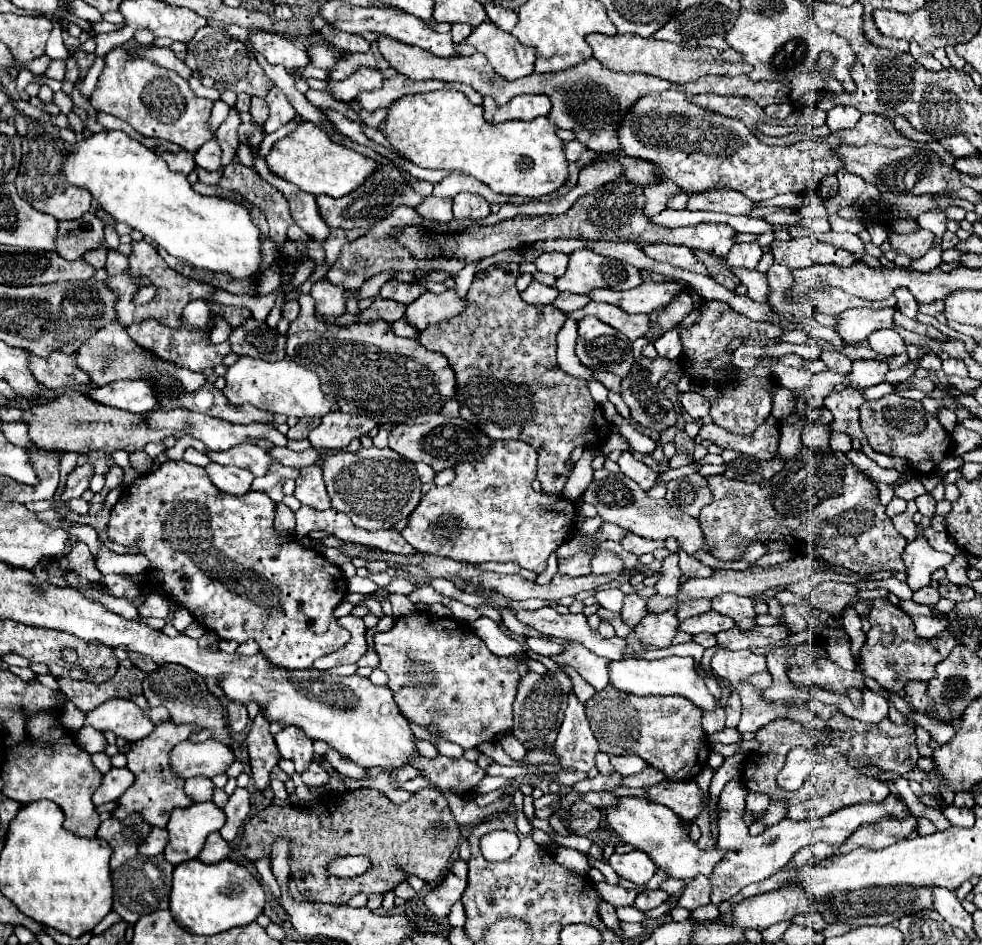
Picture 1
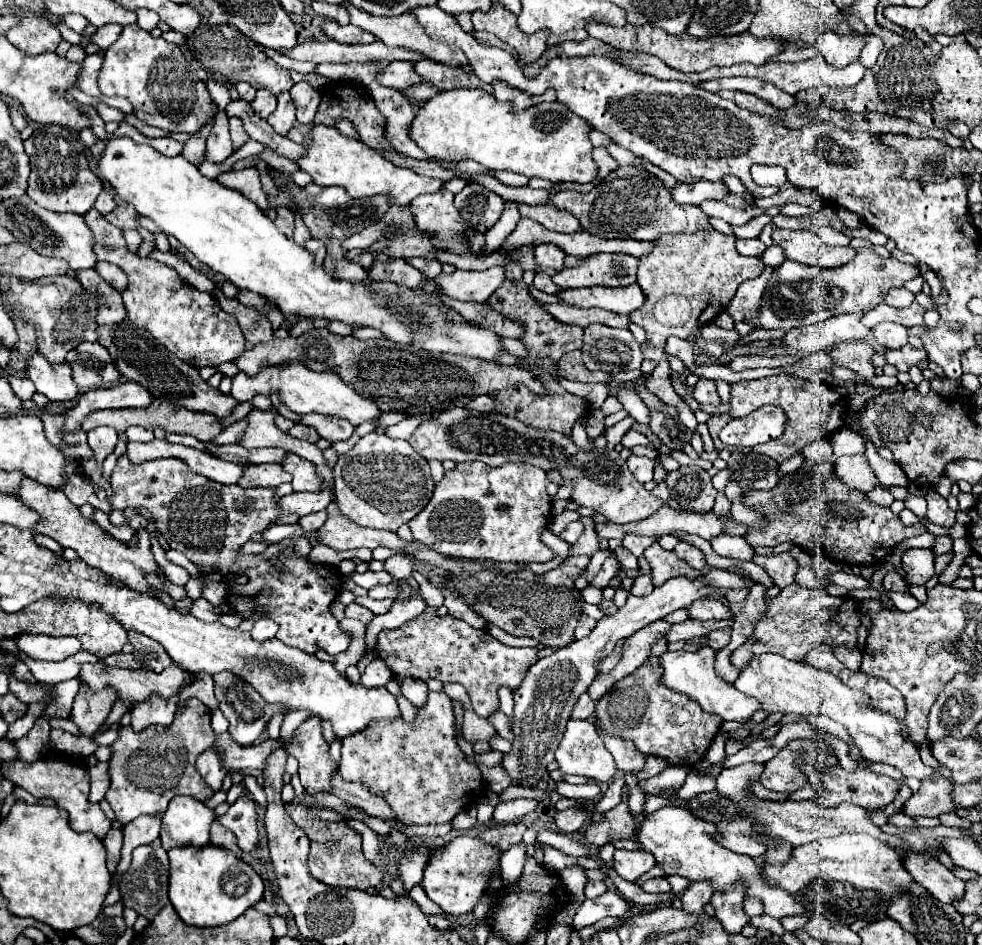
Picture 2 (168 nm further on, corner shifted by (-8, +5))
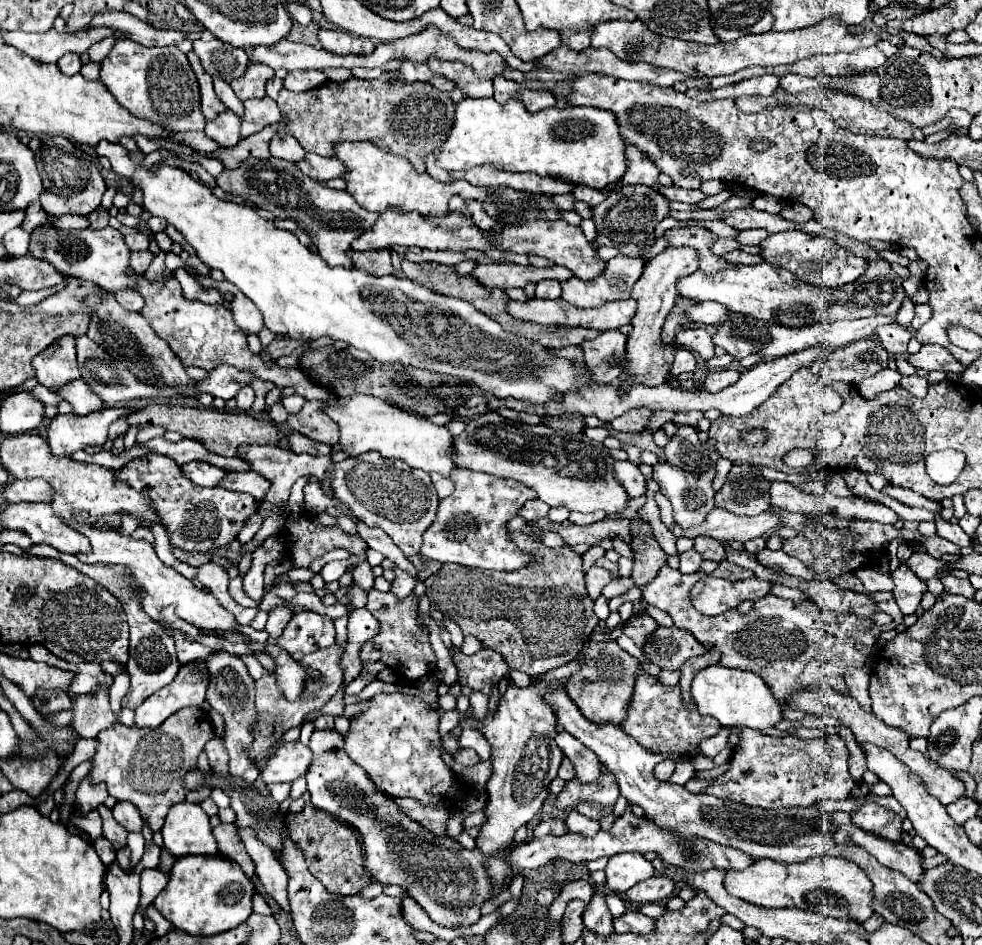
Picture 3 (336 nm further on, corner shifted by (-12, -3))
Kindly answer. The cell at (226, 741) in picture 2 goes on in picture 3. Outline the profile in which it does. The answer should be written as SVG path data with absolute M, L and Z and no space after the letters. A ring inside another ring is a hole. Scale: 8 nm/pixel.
M300 740L282 742L260 768L260 778L264 782L294 782L310 766L310 748Z

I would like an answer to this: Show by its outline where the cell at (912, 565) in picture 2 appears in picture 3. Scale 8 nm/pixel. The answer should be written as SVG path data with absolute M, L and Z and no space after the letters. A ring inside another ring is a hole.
M900 564L896 568L896 572L892 572L892 580L896 584L892 594L894 594L894 600L900 606L902 614L914 614L916 608L920 606L924 592L928 590L926 582L920 580L916 576L916 572L912 572L906 564Z

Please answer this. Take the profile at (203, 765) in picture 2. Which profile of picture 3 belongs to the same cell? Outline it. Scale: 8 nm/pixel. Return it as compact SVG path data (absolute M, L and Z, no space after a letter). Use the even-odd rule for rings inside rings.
M212 738L206 748L204 748L208 760L210 760L210 768L214 770L216 776L228 776L228 754L226 748L222 746L222 738Z

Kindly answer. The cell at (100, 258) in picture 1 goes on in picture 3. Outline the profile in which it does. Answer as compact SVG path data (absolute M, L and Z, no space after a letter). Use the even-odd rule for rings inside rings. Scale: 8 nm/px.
M132 288L116 290L116 292L114 292L114 298L116 298L116 302L120 302L120 306L126 308L126 310L136 310L136 312L140 312L140 308L144 306L144 298L142 298L138 292L134 292Z

